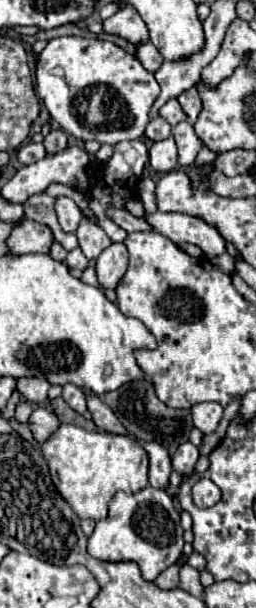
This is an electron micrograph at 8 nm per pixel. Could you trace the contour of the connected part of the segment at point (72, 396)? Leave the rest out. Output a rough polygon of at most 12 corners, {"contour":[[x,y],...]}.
{"contour":[[66,384],[62,398],[70,408],[84,414],[86,394],[74,384]]}

